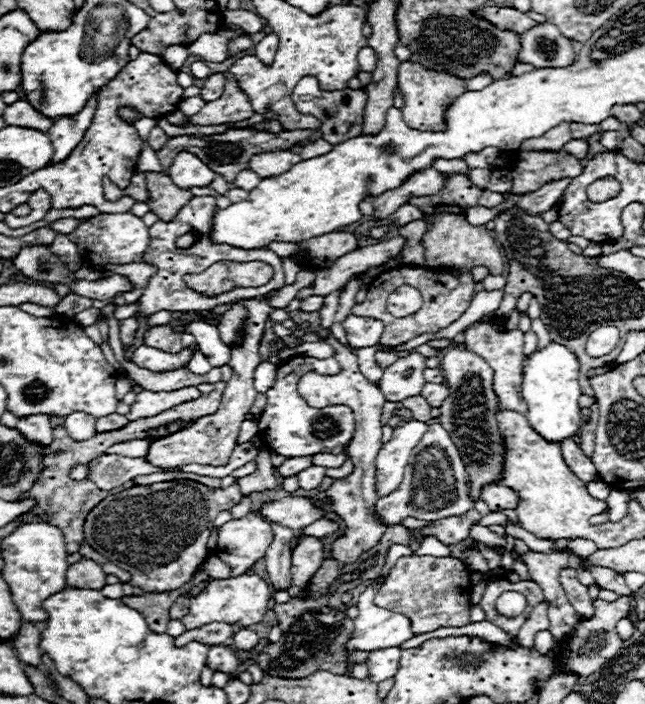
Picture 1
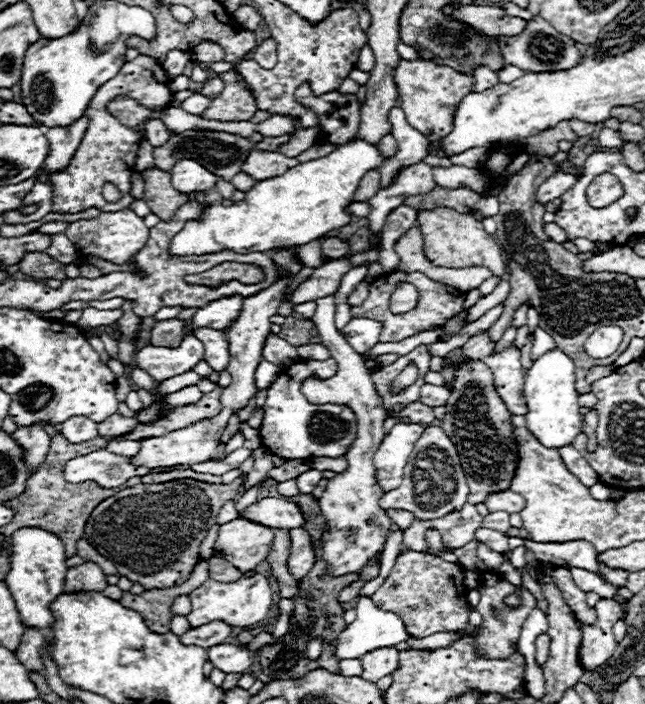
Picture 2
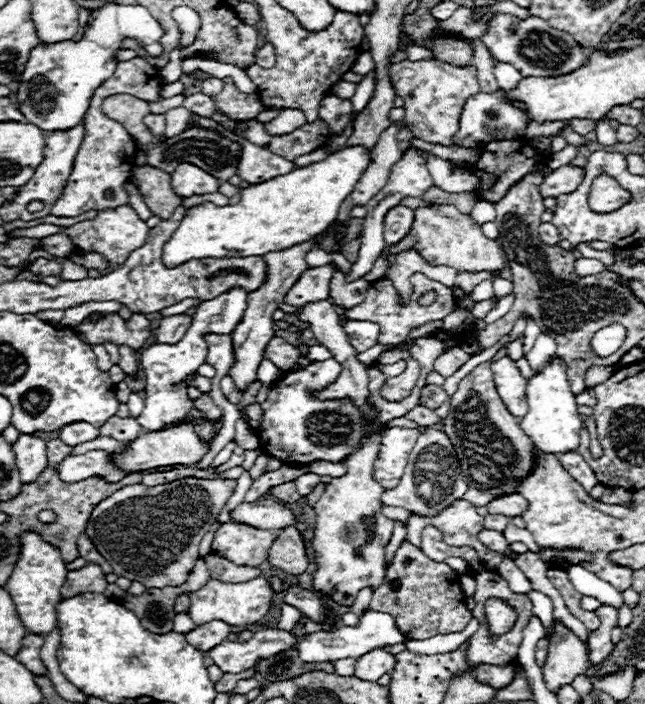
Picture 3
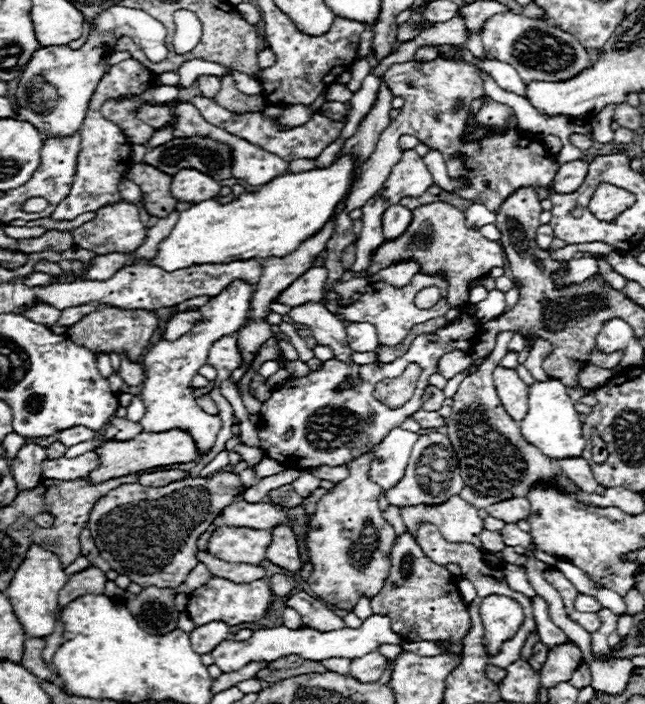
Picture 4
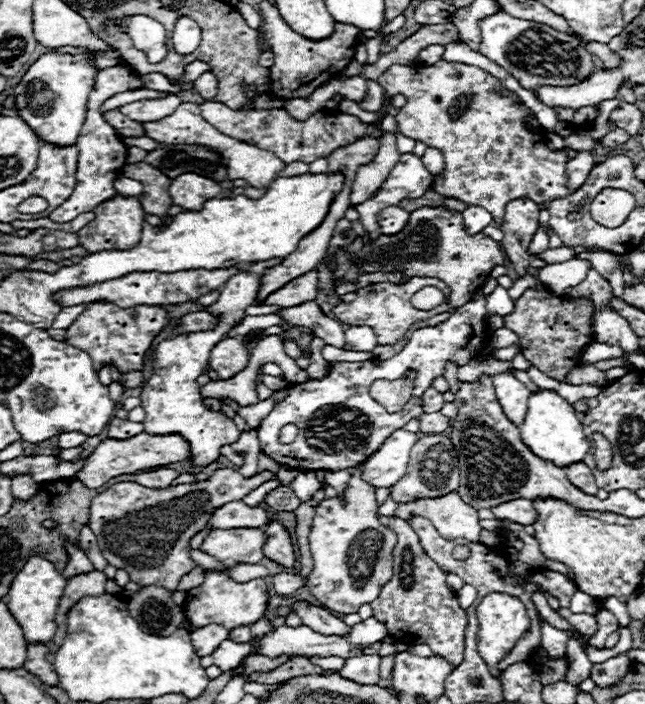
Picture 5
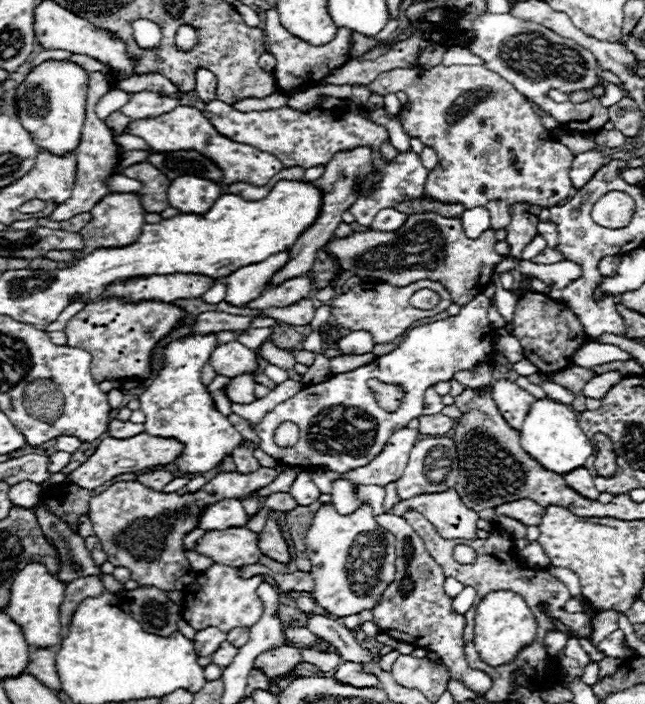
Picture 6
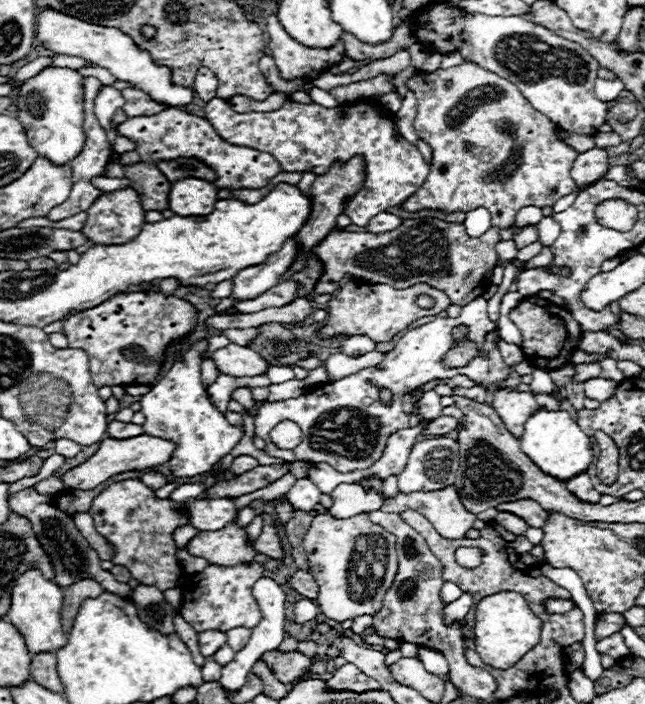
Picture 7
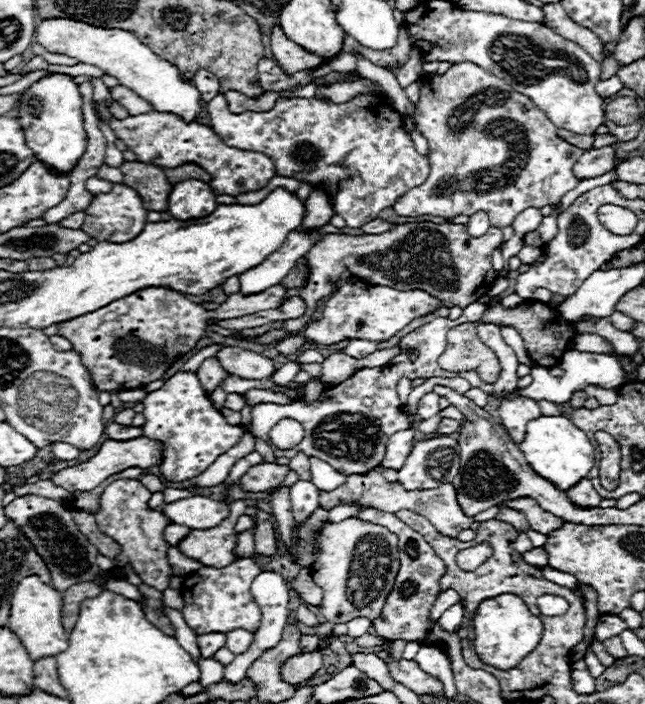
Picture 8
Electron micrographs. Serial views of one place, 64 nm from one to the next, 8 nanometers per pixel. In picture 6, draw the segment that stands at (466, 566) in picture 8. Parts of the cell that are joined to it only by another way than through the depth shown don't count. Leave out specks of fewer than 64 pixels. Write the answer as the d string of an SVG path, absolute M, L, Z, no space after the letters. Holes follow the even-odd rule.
M456 546L454 548L454 558L460 564L474 564L476 562L476 552L470 546Z

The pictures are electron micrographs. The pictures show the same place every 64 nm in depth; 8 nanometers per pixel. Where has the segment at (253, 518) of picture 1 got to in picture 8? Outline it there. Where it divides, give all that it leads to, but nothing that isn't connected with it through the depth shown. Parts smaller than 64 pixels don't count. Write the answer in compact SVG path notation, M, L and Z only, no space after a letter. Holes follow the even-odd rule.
M236 500L230 506L230 516L216 528L206 530L190 530L190 534L176 546L184 556L198 560L202 566L222 568L224 564L232 564L236 534L234 526L236 520L246 512L246 502Z

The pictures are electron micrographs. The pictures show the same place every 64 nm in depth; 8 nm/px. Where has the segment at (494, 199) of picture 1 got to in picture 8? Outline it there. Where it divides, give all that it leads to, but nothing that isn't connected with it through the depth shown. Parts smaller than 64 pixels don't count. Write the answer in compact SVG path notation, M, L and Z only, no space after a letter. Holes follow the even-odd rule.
M476 212L470 222L466 224L466 232L472 236L472 238L478 238L478 236L484 236L486 230L490 228L490 220L484 212Z

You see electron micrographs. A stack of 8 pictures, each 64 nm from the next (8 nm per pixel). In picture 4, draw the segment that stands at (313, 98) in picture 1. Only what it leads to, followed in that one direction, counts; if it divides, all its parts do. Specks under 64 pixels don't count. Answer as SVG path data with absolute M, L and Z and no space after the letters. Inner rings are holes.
M326 102L320 108L320 112L324 112L326 116L332 116L332 120L340 120L340 118L344 118L348 114L348 110L346 110L346 106L342 102Z

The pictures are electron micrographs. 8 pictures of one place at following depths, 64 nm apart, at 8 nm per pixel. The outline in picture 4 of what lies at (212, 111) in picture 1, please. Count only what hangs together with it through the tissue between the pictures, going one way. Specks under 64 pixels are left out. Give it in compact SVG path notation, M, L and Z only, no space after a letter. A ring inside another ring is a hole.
M232 74L222 76L220 82L222 82L222 90L220 90L220 94L214 96L214 100L218 104L224 104L224 108L228 108L230 112L262 112L264 110L264 98L246 96L242 92L238 92Z

